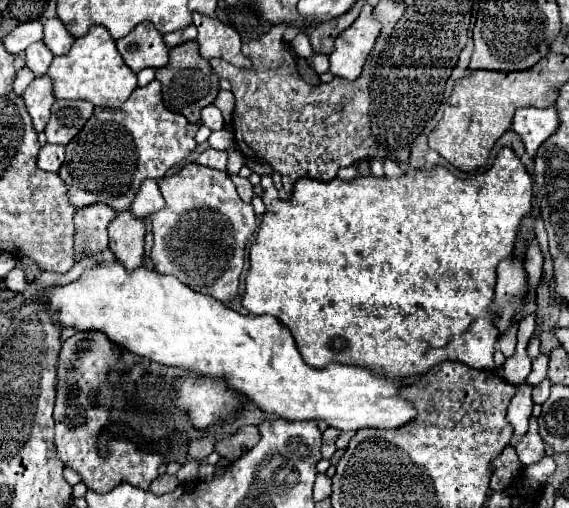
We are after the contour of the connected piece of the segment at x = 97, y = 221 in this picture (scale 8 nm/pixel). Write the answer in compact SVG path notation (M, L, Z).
M86 205L78 209L76 223L76 259L80 261L84 255L98 253L108 247L108 223L114 219L114 209L110 205Z

